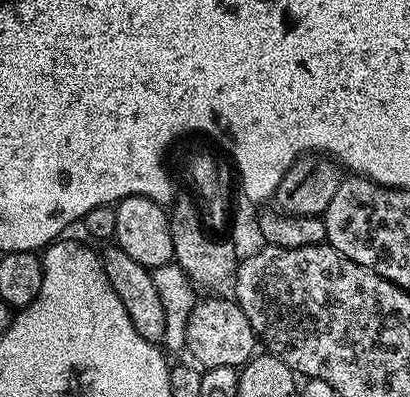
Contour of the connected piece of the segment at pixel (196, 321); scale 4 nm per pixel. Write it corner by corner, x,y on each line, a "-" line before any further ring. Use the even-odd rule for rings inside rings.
221,295
204,299
202,297
188,317
185,352
190,352
195,357
193,360
206,369
212,367
238,369
255,356
254,345
256,346
256,338
252,323
248,323
248,315
240,311
235,300
224,298

